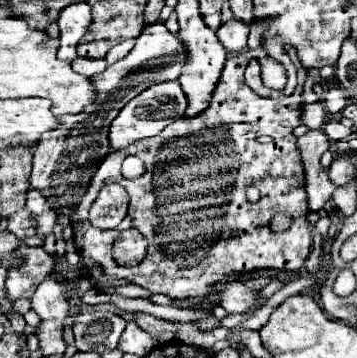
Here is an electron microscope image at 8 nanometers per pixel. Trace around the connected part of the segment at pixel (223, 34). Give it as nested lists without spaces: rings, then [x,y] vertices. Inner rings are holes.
[[[231,19],[229,23],[225,23],[217,29],[217,39],[227,49],[227,53],[243,51],[247,47],[247,35],[249,35],[247,23],[241,23],[235,19]]]

